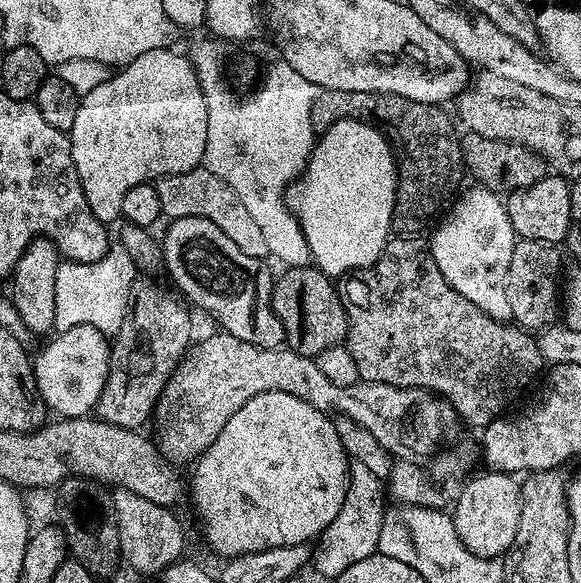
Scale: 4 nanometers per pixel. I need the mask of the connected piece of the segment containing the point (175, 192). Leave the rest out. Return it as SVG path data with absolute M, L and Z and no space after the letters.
M204 166L189 170L185 174L162 176L160 180L154 181L154 185L157 198L161 198L161 210L168 221L190 216L209 218L209 222L213 222L213 226L218 226L239 249L249 254L249 258L262 261L268 255L264 236L252 215L248 213L248 208L244 207L244 203L237 198L237 194L229 185Z

